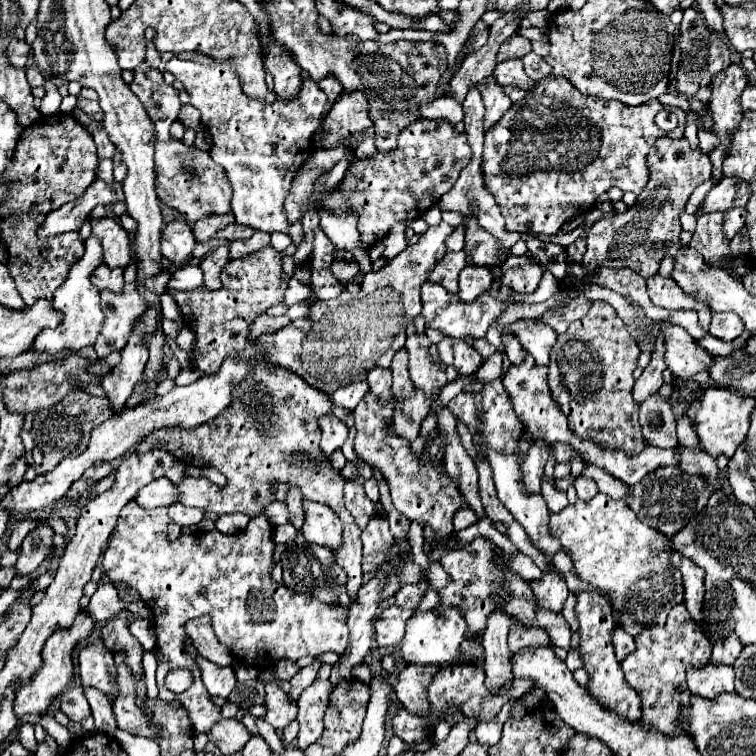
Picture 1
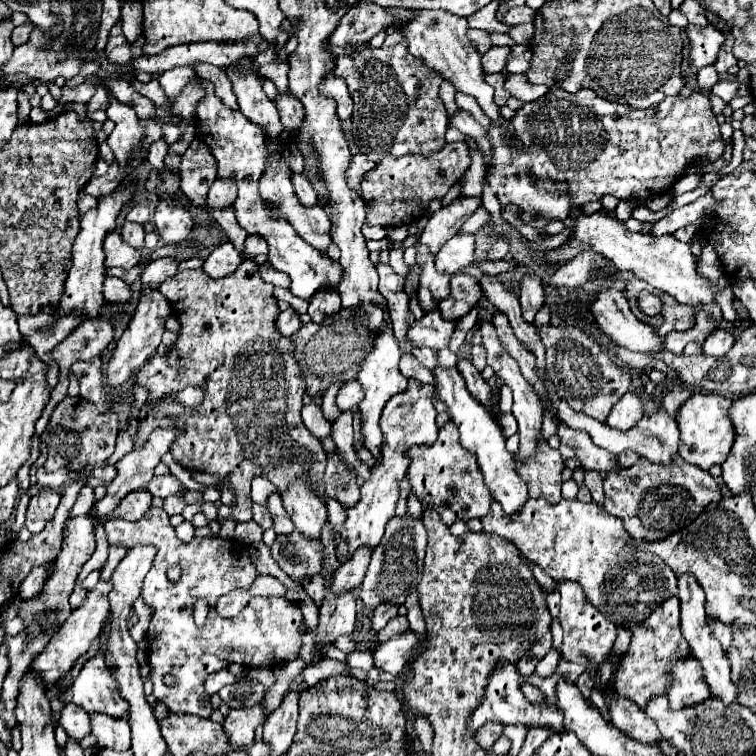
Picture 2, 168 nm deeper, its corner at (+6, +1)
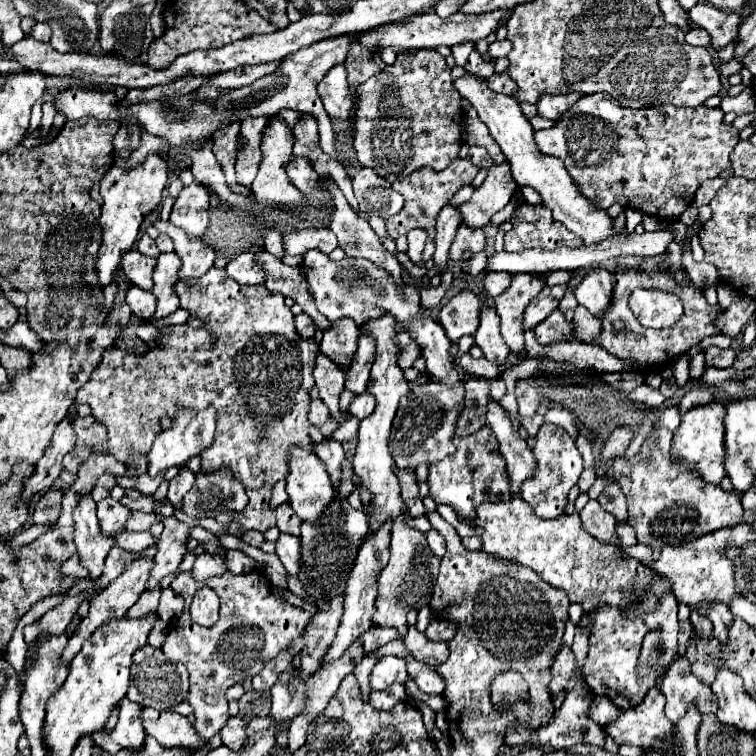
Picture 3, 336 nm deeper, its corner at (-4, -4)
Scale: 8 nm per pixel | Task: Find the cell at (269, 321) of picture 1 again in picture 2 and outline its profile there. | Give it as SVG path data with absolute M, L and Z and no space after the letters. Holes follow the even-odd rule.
M286 309L286 311L282 311L280 315L278 315L278 331L284 335L284 337L290 337L290 335L294 335L300 327L302 327L302 323L298 323L300 319L298 319L298 315L296 315L296 311L294 309Z

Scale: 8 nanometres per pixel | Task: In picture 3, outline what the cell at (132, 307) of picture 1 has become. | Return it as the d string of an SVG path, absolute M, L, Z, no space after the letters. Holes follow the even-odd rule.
M170 222L166 224L170 226L166 234L174 240L174 252L180 256L182 262L178 276L184 280L184 278L198 278L206 274L216 260L216 252L210 246L206 246L200 238L192 238L184 234L180 228L172 226Z

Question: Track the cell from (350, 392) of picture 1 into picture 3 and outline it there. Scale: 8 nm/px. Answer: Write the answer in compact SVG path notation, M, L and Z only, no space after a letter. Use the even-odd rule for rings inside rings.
M362 392L350 402L350 414L364 420L374 412L374 406L376 406L376 398L372 398L370 392Z

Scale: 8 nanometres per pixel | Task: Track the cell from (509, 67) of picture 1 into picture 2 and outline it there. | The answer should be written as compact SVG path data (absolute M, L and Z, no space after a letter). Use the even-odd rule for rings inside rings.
M508 75L506 89L512 93L512 97L520 99L522 103L536 101L550 91L550 87L546 85L532 85L524 75Z

